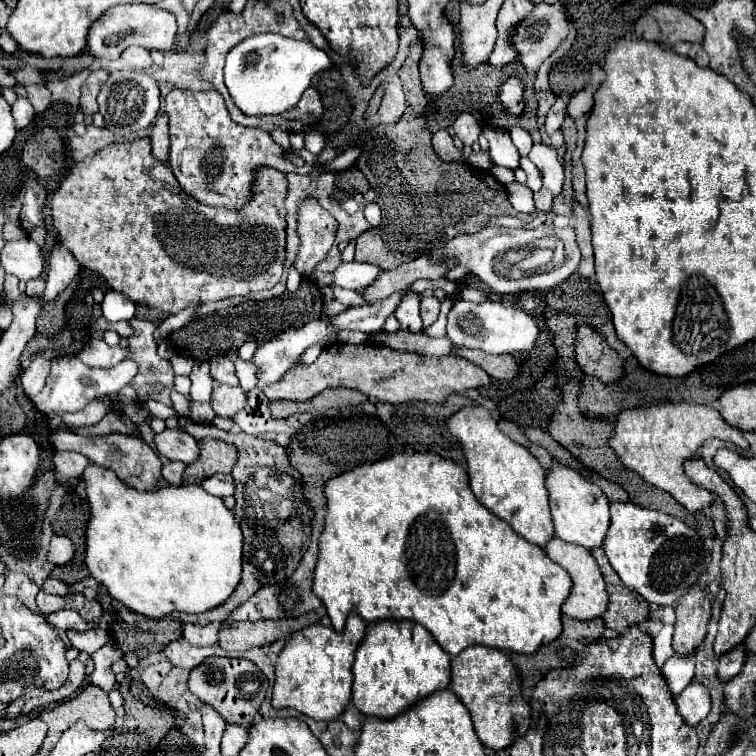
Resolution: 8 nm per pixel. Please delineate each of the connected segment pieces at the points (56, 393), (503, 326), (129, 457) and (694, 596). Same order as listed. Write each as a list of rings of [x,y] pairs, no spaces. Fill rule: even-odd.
[[[58,357],[52,361],[52,371],[46,381],[46,387],[36,397],[32,397],[32,403],[42,413],[80,411],[96,397],[116,395],[122,387],[126,387],[134,379],[136,373],[138,373],[138,363],[130,361],[130,359],[126,359],[114,367],[108,367],[108,369],[100,369],[100,367],[84,365],[78,357]]]
[[[458,299],[454,301],[448,313],[448,339],[454,343],[454,347],[482,349],[492,355],[516,355],[516,353],[532,351],[538,333],[540,329],[534,317],[530,317],[518,307],[504,307],[500,301],[486,301],[476,305]]]
[[[56,431],[50,437],[52,445],[60,451],[78,451],[82,455],[86,455],[92,463],[102,465],[106,469],[112,469],[126,485],[138,489],[138,491],[152,491],[158,483],[160,475],[160,457],[156,455],[156,451],[152,447],[148,447],[144,443],[142,437],[138,435],[118,435],[118,437],[110,437],[110,435],[100,435],[100,437],[82,437],[82,435],[74,435],[70,431]]]
[[[698,585],[688,589],[676,603],[676,625],[672,647],[680,657],[686,657],[702,645],[710,621],[710,595],[702,593]]]

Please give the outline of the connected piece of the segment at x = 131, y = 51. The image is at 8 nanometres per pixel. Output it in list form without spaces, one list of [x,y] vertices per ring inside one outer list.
[[[128,47],[124,53],[122,53],[122,59],[136,67],[136,69],[148,69],[152,65],[152,59],[150,59],[150,53],[146,49],[140,49],[140,47]]]

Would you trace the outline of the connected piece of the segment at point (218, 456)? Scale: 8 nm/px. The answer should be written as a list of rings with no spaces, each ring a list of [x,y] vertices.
[[[202,439],[200,441],[200,457],[194,465],[184,469],[182,483],[200,483],[204,477],[214,473],[230,473],[236,463],[236,447],[218,439]]]

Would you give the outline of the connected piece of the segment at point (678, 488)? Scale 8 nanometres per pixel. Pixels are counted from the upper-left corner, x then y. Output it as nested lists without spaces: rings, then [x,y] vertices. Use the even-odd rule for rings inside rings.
[[[660,403],[646,409],[622,411],[614,427],[610,445],[630,471],[638,473],[646,483],[668,491],[678,503],[694,513],[712,505],[714,495],[688,479],[684,461],[694,459],[698,455],[698,449],[708,439],[734,441],[734,445],[738,445],[740,449],[748,449],[748,441],[744,439],[744,433],[740,429],[728,425],[722,415],[714,411],[714,407],[696,403]]]

